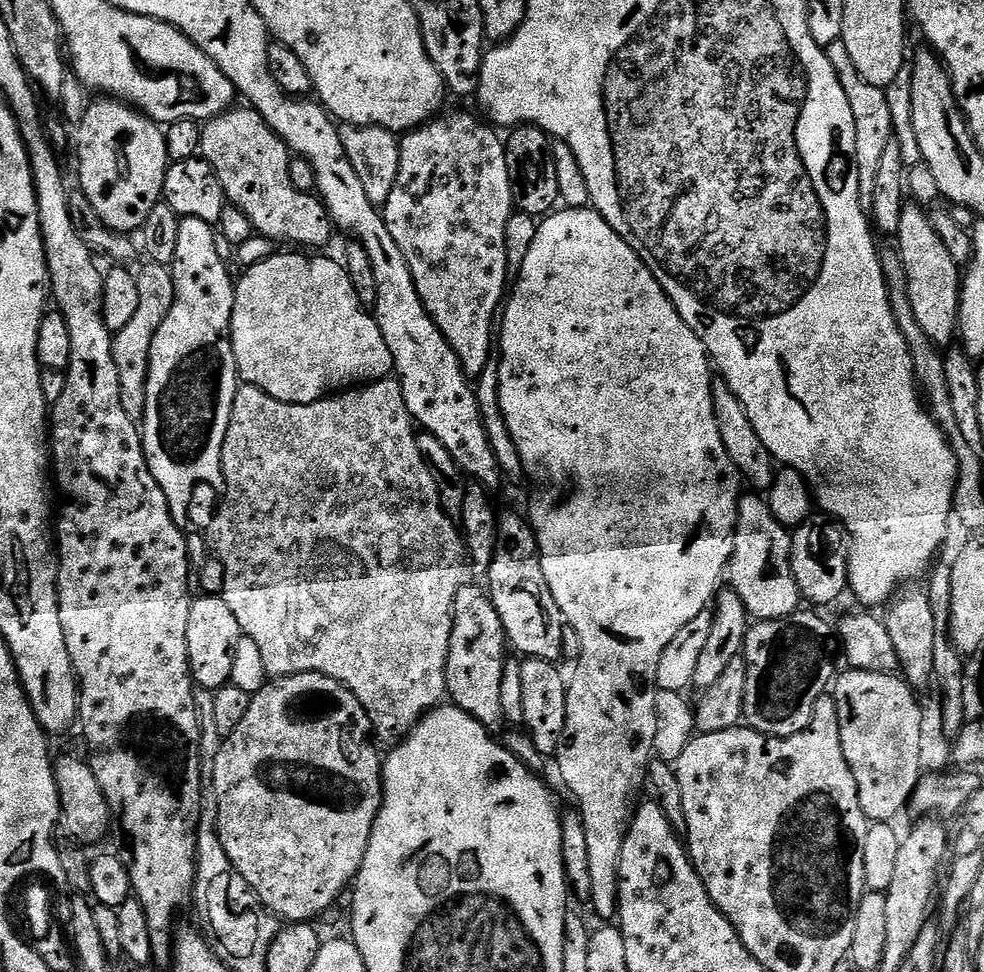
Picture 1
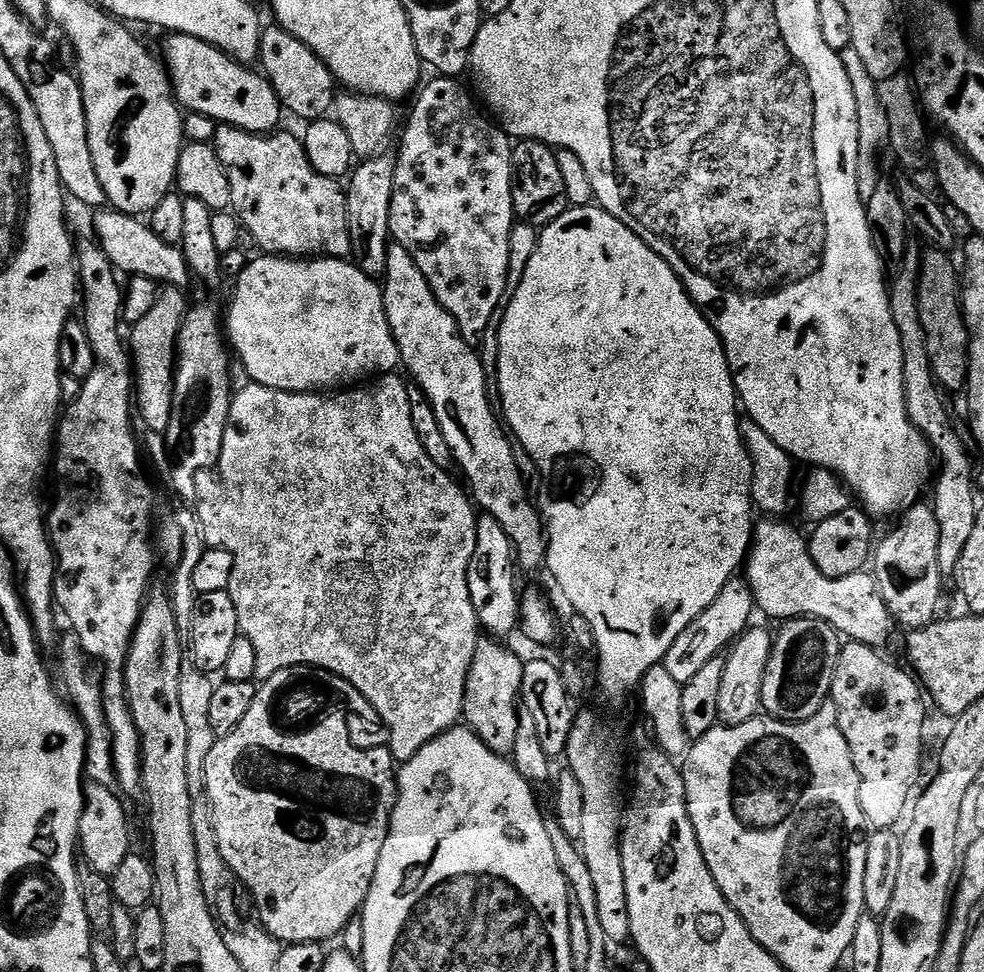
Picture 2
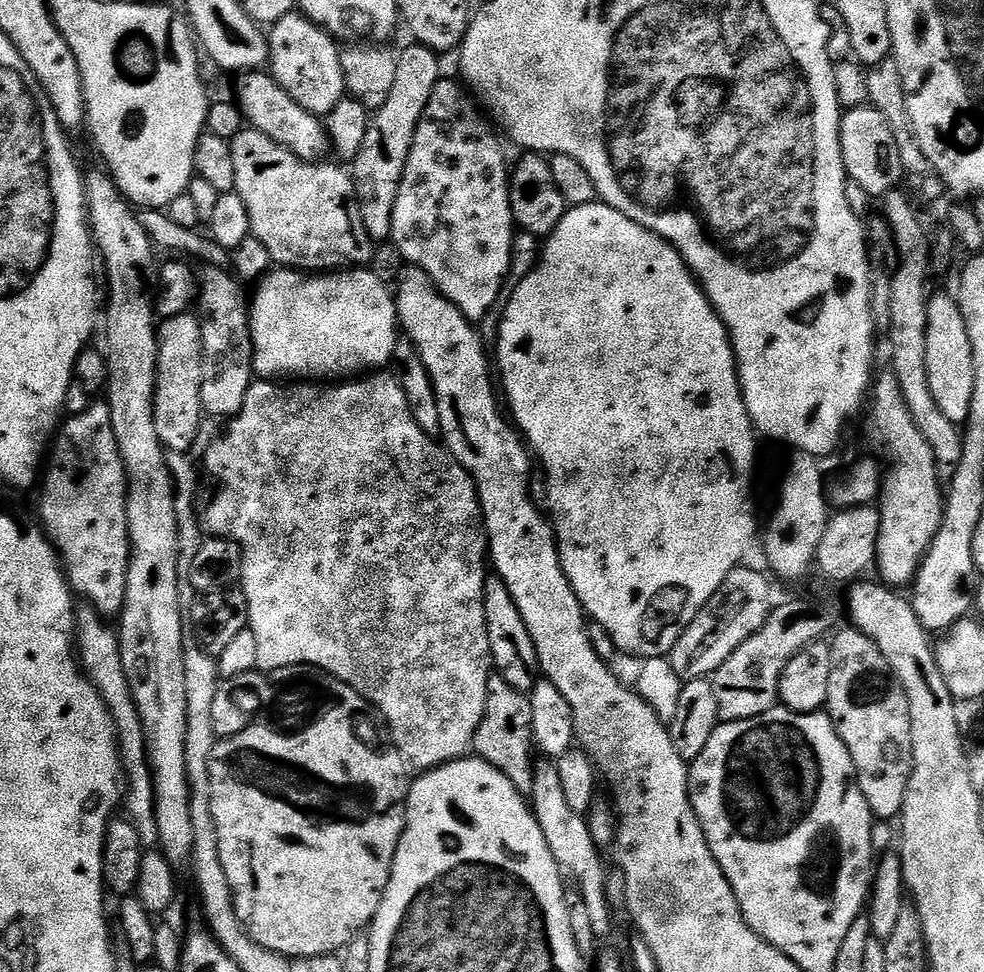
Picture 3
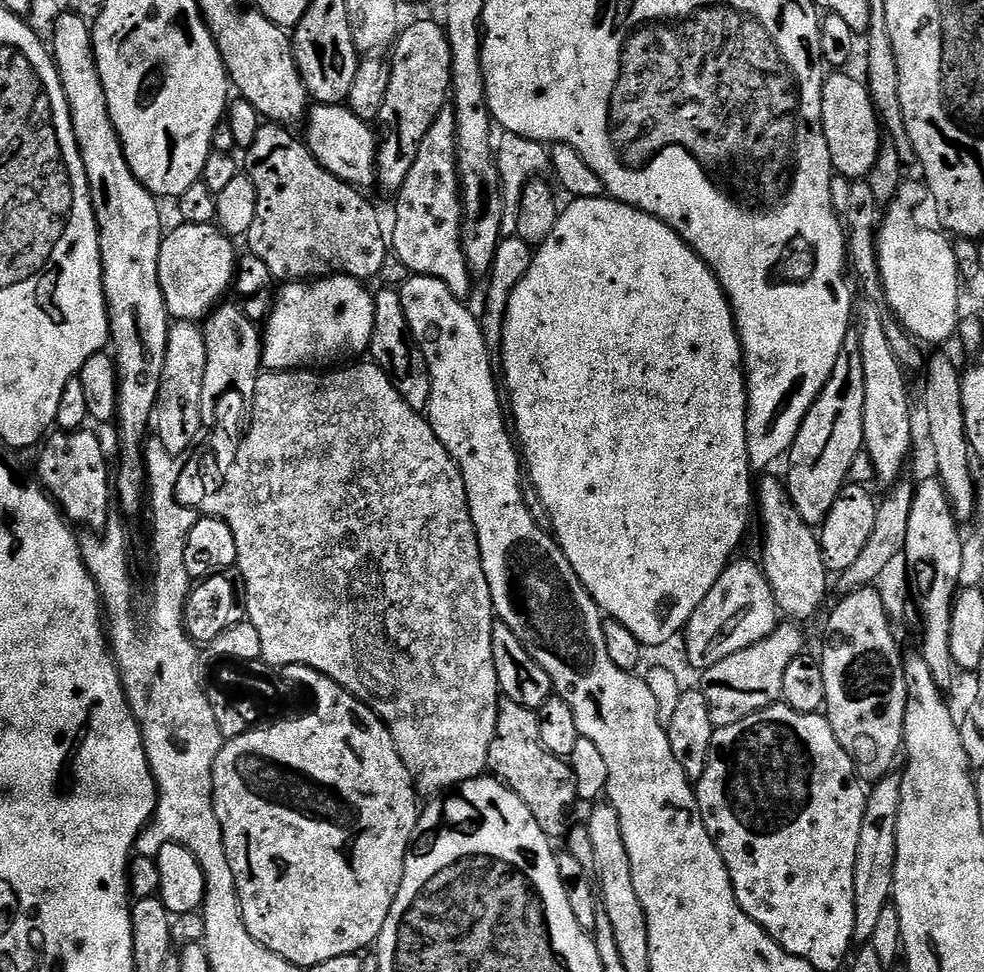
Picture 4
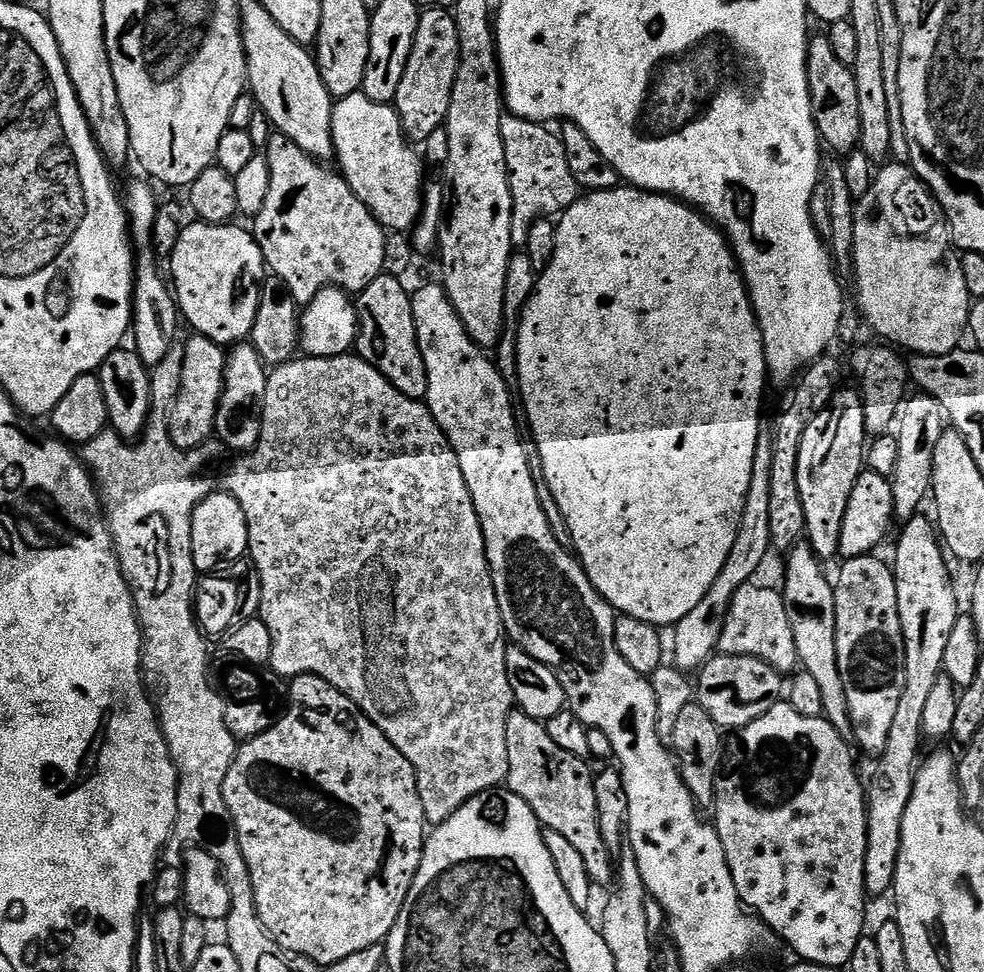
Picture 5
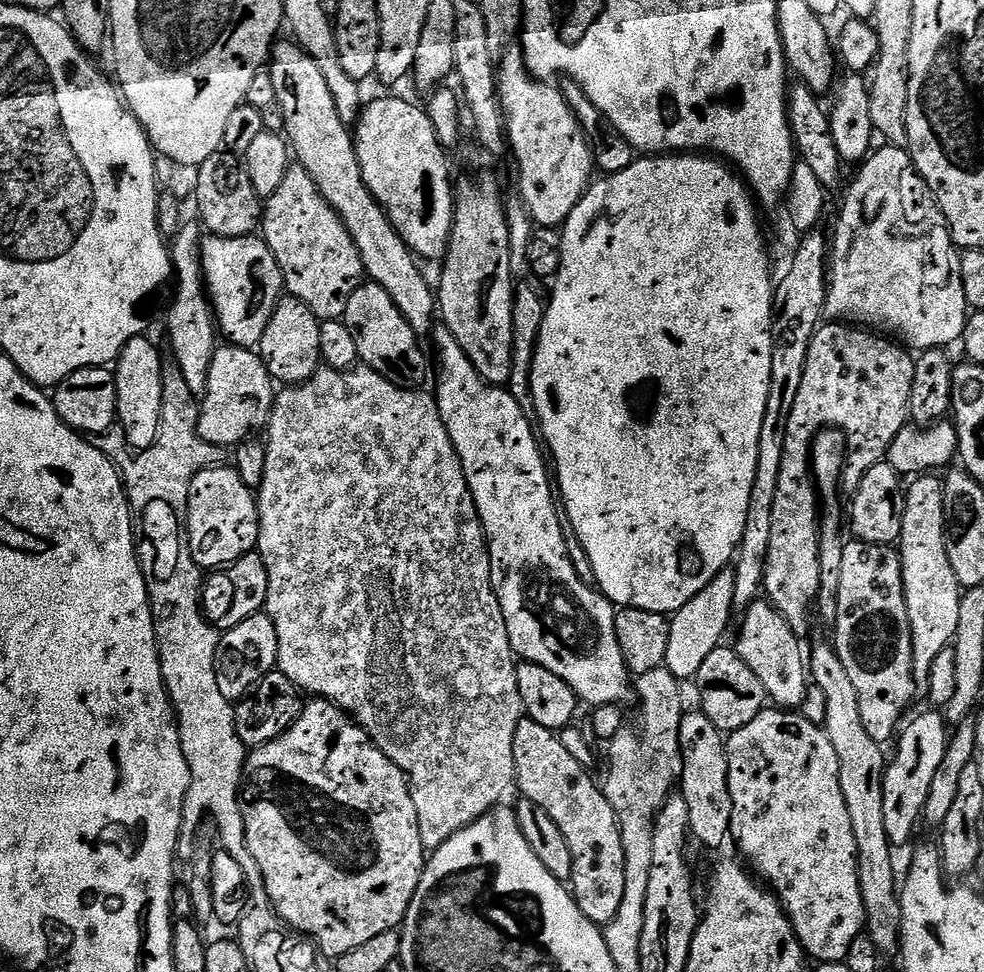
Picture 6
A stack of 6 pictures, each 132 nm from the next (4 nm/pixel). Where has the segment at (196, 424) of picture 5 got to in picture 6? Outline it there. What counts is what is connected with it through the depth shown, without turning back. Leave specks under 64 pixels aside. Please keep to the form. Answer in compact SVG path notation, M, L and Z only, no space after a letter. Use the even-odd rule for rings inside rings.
M225 343L217 347L209 366L209 377L206 378L206 388L200 400L200 417L196 430L207 444L217 444L225 450L237 444L243 444L256 431L267 429L268 419L272 417L272 402L274 399L274 381L266 370L262 358L251 348L240 348L237 344Z

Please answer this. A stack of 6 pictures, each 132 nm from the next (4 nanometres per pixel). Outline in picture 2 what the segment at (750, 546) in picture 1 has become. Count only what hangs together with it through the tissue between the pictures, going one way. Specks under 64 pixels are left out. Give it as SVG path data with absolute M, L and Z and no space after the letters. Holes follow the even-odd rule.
M761 518L755 521L752 530L752 547L748 550L746 557L746 583L757 609L760 608L768 616L773 616L776 622L787 622L807 618L809 620L821 620L829 624L841 637L857 644L868 644L877 650L883 649L883 644L892 636L894 621L882 594L876 585L875 578L871 571L855 572L846 578L826 578L814 566L814 562L808 553L808 541L805 533L798 529L783 524L780 518Z

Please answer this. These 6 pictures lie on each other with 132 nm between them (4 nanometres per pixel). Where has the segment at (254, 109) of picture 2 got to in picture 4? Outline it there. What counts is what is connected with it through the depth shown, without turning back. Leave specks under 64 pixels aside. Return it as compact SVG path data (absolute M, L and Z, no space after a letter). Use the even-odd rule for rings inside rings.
M313 103L306 113L308 149L314 154L318 163L339 180L345 180L353 188L368 190L377 183L376 179L376 145L378 132L369 121L358 118L344 104Z

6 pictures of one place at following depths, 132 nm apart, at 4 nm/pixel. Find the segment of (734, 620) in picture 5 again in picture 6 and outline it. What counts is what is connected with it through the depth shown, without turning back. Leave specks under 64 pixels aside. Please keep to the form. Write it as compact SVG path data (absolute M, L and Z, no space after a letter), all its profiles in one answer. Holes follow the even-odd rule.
M758 598L747 612L743 613L744 622L740 626L740 637L734 641L736 652L758 674L762 682L765 697L772 700L777 709L800 710L804 707L806 690L810 687L810 669L806 663L806 652L800 649L801 637L786 622L784 615L768 603L767 599Z

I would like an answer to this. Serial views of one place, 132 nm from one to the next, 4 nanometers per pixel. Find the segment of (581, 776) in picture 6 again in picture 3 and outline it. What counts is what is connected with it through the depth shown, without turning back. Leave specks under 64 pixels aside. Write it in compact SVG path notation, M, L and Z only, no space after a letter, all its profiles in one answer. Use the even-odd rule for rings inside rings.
M498 674L489 675L485 710L472 739L472 748L479 759L485 760L487 764L494 766L502 774L506 774L519 792L531 793L534 745L530 722L530 702L525 693L514 690L514 686L507 684Z

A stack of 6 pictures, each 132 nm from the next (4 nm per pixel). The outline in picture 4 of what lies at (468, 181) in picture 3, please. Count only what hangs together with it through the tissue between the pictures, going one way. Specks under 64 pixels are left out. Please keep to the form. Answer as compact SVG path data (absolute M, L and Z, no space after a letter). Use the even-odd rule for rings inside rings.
M445 106L434 118L434 126L426 130L426 138L422 138L422 146L418 146L418 158L414 158L414 167L406 174L406 182L402 182L400 191L395 193L396 225L390 228L390 248L409 269L409 273L418 276L438 278L438 282L446 282L450 286L450 294L464 298L472 288L474 273L466 262L466 254L460 237L460 226L464 223L464 210L460 195L460 171L456 161L456 109Z

